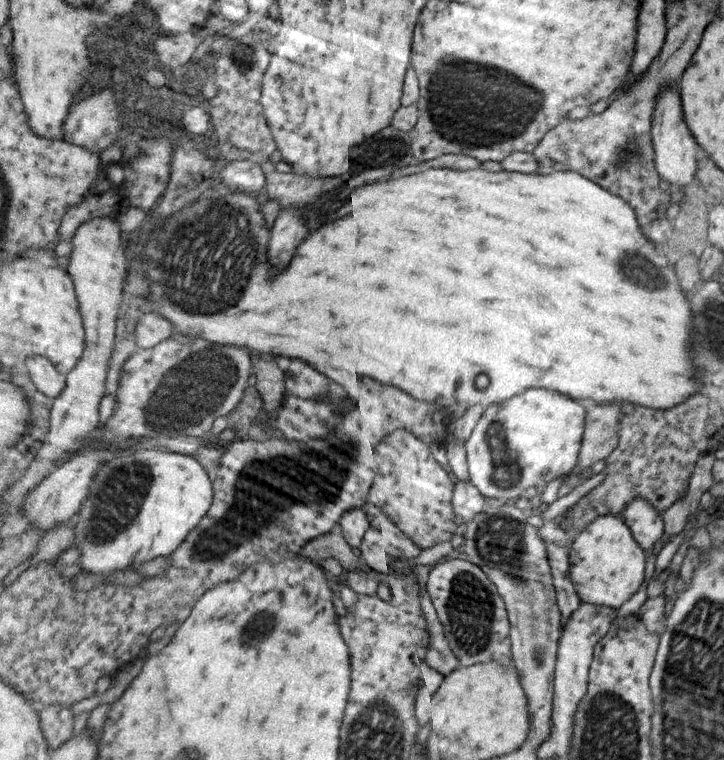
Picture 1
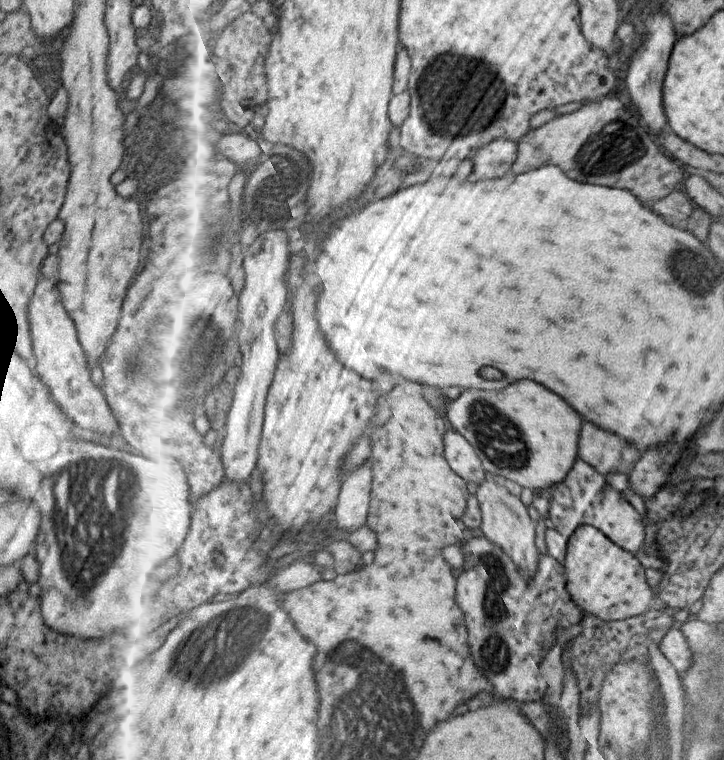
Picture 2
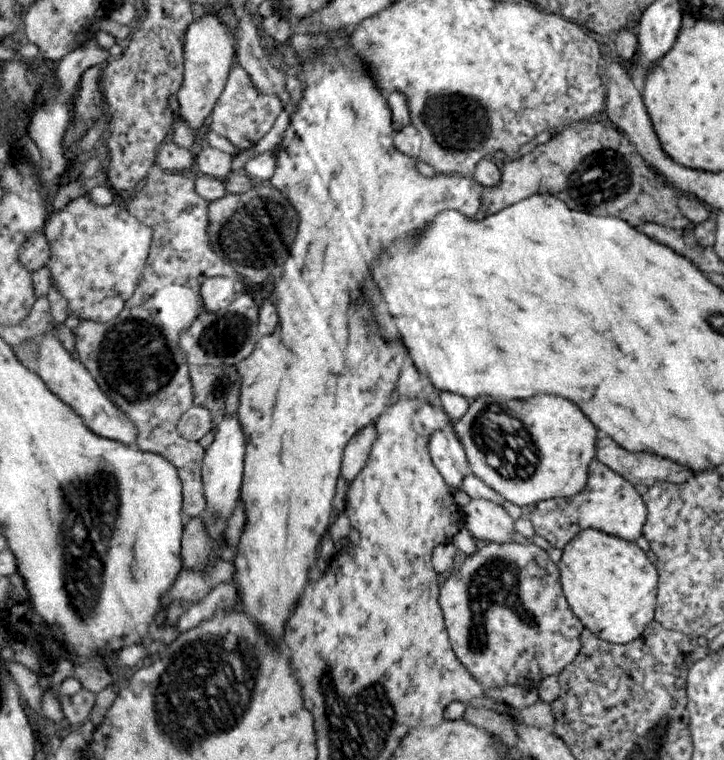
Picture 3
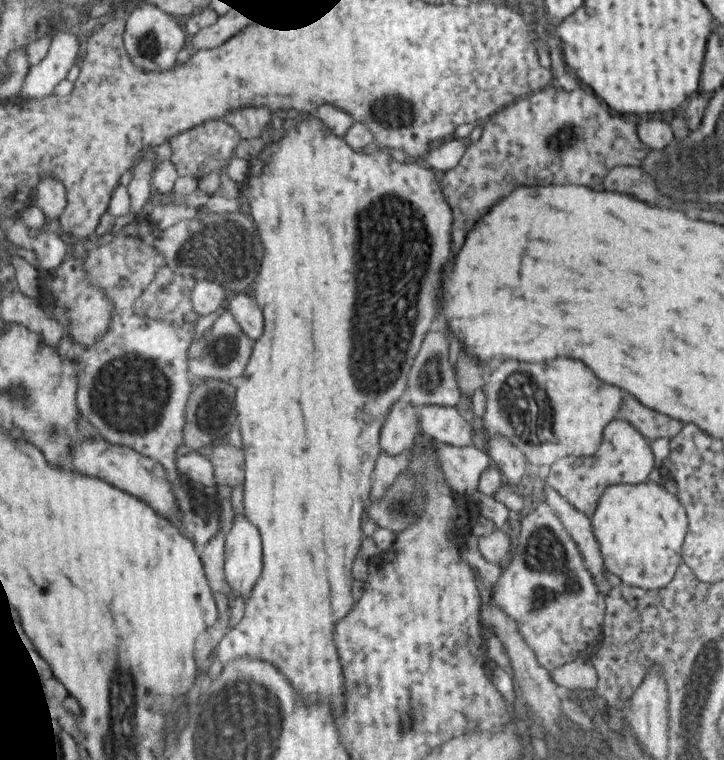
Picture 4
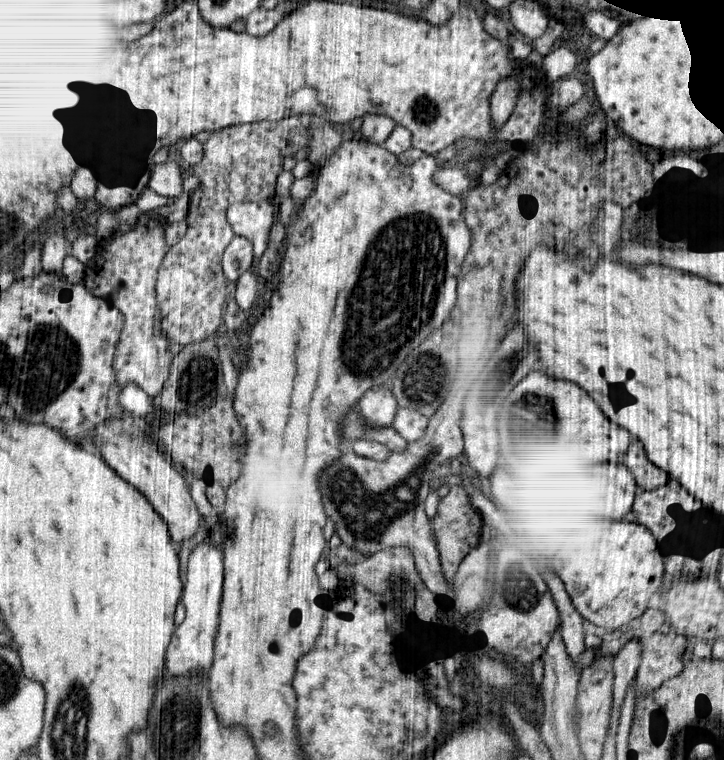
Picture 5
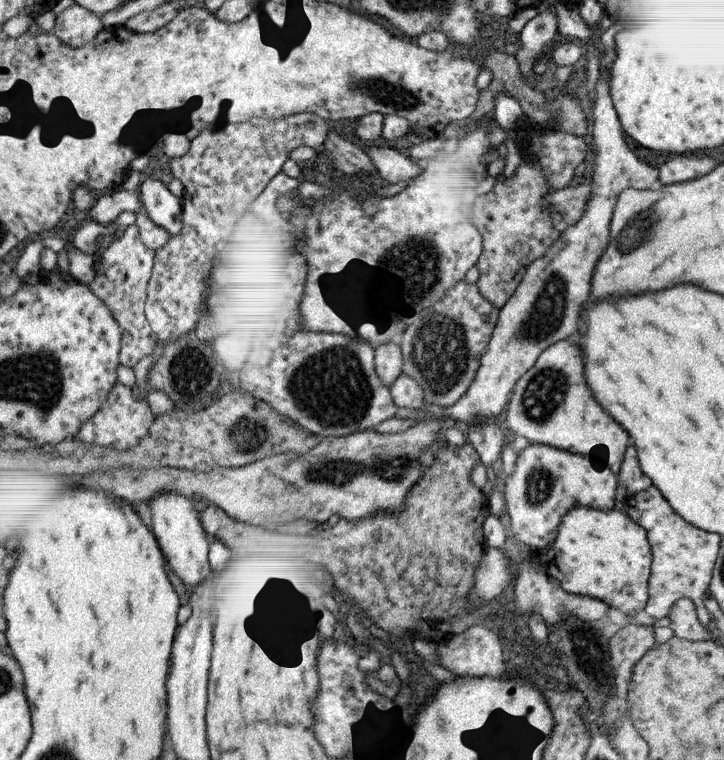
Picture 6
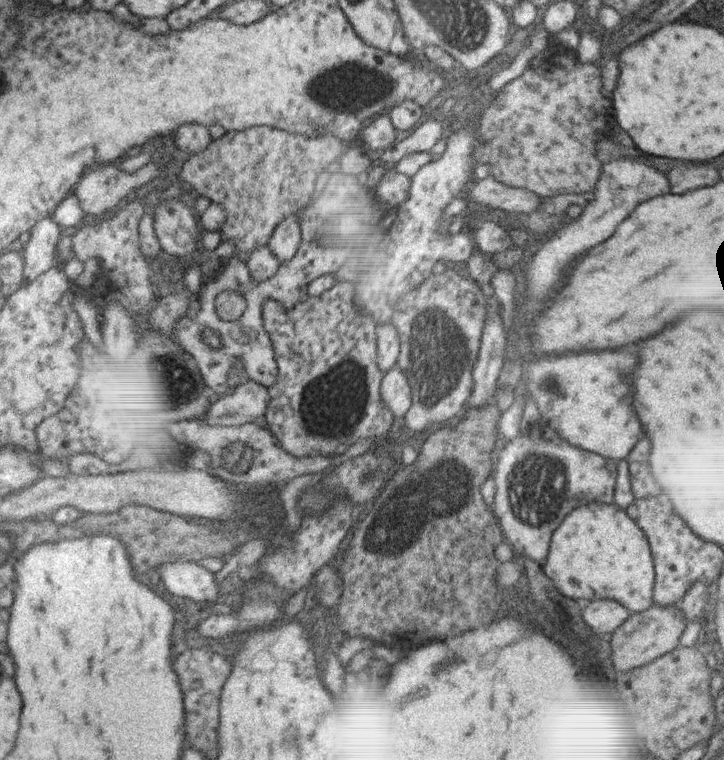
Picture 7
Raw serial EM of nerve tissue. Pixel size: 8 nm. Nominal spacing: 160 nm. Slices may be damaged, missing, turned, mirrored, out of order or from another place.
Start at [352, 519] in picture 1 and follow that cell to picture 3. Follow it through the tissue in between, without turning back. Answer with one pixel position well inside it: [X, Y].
[360, 449]

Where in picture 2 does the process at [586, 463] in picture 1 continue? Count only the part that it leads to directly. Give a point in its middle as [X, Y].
[603, 452]

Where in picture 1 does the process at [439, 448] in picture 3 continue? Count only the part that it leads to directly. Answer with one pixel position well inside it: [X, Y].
[469, 504]

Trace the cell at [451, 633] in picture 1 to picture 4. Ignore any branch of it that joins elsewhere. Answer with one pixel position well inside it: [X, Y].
[549, 590]

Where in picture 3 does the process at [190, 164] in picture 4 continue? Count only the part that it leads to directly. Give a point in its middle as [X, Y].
[245, 115]

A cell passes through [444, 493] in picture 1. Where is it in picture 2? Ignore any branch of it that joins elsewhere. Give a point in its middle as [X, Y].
[392, 630]

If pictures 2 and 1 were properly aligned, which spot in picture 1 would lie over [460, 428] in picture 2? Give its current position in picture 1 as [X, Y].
[459, 459]

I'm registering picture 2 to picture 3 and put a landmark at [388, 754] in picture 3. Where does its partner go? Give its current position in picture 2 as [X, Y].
[406, 749]

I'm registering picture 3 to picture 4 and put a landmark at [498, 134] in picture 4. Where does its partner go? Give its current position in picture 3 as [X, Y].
[537, 157]

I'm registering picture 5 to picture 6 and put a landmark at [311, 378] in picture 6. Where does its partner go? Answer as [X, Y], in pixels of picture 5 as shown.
[304, 389]

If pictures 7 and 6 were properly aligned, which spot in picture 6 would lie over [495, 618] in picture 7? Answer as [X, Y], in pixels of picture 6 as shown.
[499, 614]

